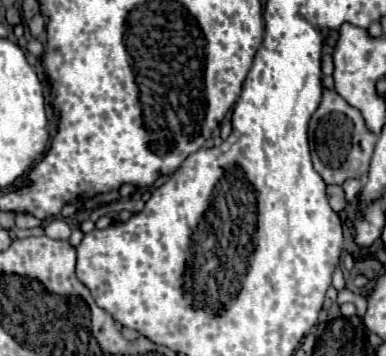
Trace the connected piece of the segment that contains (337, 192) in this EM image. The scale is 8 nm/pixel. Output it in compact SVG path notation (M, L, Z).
M329 185L327 187L327 197L329 197L329 205L333 207L333 211L341 211L345 207L345 193L343 193L343 187L341 185Z

